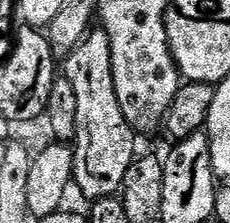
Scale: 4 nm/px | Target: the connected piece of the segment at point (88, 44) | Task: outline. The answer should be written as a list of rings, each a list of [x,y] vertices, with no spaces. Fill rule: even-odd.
[[[90,31],[81,45],[64,57],[63,79],[71,82],[75,90],[77,139],[73,148],[73,184],[89,202],[116,197],[127,170],[135,159],[133,128],[119,110],[119,98],[115,94],[115,78],[111,70],[111,46],[107,34]]]

